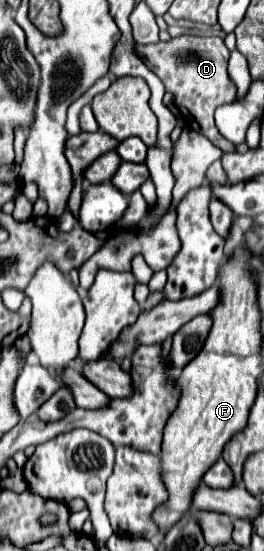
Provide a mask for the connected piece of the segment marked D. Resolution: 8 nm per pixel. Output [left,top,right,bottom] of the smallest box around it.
[137,36,235,152]

